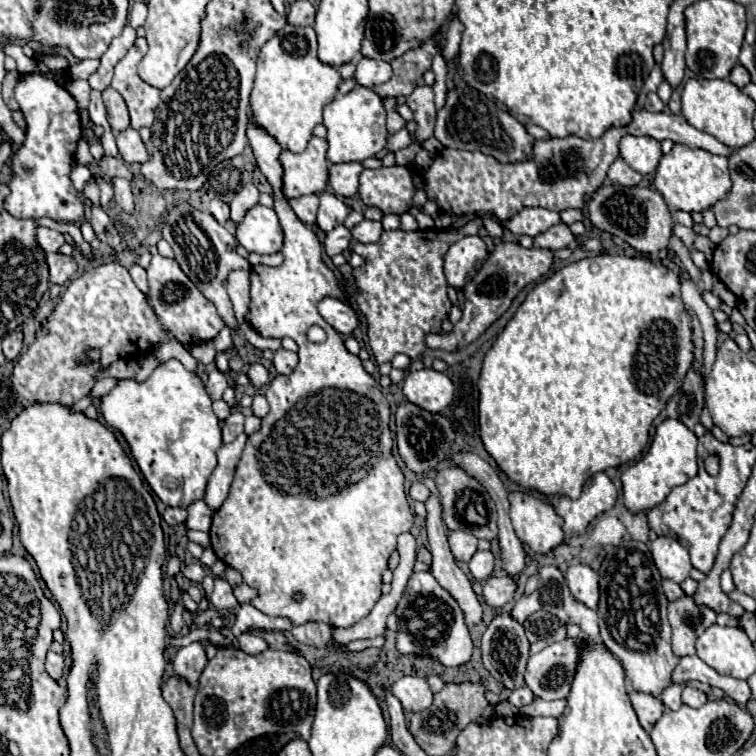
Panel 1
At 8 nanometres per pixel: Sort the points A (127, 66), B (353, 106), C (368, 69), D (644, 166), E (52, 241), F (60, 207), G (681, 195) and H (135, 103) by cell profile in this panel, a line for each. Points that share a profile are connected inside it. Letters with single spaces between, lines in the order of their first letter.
A H
B
C
D
E
F
G

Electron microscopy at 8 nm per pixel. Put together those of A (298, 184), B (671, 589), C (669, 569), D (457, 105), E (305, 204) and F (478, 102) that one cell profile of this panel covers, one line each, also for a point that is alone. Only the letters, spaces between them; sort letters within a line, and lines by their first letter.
A
B
C
D F
E

